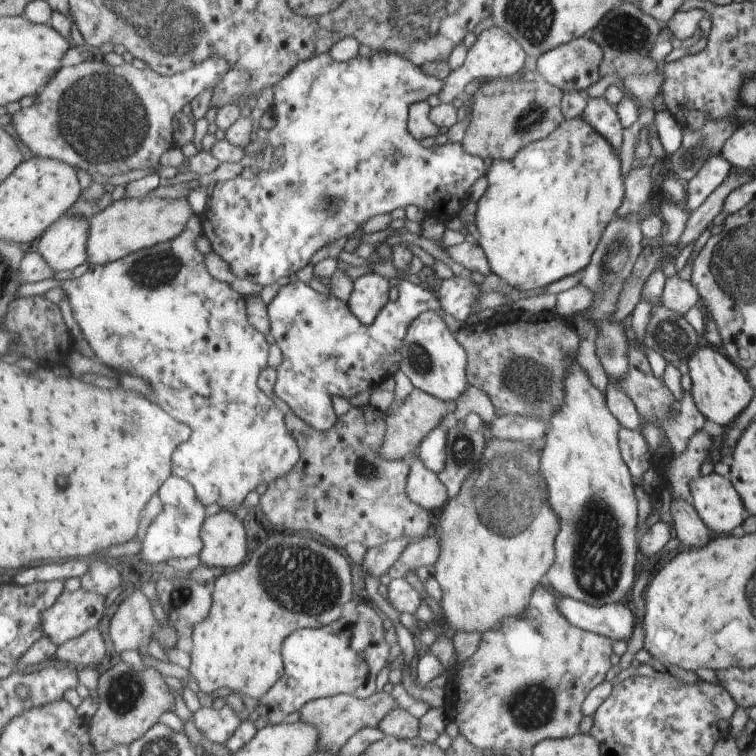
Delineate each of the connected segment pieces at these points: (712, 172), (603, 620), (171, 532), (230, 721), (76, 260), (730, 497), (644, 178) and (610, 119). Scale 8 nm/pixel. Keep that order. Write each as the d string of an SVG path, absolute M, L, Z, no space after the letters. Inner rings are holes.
M713 154L706 160L698 173L685 183L687 190L684 205L696 211L726 181L733 167L721 154Z
M561 597L558 612L576 628L591 631L612 640L630 640L637 620L626 604L590 606L570 597Z
M174 474L167 485L160 490L160 494L166 502L165 510L150 526L139 553L144 558L144 562L166 569L166 562L170 558L191 558L202 554L203 531L209 517L207 506L200 500L196 488L187 479Z
M222 701L211 709L202 707L194 716L193 726L203 732L203 735L212 742L227 744L227 741L242 725L236 712Z
M65 215L41 239L39 252L56 272L73 271L90 258L88 240L90 219Z
M716 473L701 475L691 483L690 491L692 494L690 503L713 536L730 535L734 528L743 525L746 504L743 503L742 496L735 490L734 484L728 478L722 478Z
M638 166L626 174L627 197L624 198L623 206L620 206L620 216L628 216L632 212L642 210L642 206L650 200L655 186L652 183L650 172L653 166Z
M585 95L588 104L581 115L599 134L608 140L611 146L620 150L623 144L623 127L614 106L608 104L605 97L592 98Z

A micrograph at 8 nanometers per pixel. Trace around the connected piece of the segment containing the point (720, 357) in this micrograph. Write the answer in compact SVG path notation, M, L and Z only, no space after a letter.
M712 345L700 348L686 363L689 367L688 376L692 379L690 390L692 400L706 420L719 424L723 428L734 422L751 405L750 400L753 400L752 394L755 392L752 392L748 380L732 362L728 362L724 354L718 352L717 348L712 348Z

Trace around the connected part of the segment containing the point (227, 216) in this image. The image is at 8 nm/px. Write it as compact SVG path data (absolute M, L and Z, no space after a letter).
M329 53L316 54L316 57L308 58L304 62L298 62L288 76L284 76L282 80L276 82L273 88L274 107L272 114L276 120L276 126L269 131L268 143L270 144L269 155L274 154L275 158L284 158L285 162L282 168L276 174L276 182L274 182L274 194L276 200L270 200L270 192L272 186L266 186L266 180L272 182L272 178L260 178L256 176L254 180L245 178L243 174L236 178L224 182L217 182L212 190L210 202L208 202L208 211L203 216L204 238L207 248L213 250L224 261L228 262L232 274L238 279L247 279L254 284L260 284L263 288L268 284L276 283L280 278L286 278L298 270L308 266L310 258L314 256L314 252L318 252L322 246L334 243L342 237L352 235L357 229L361 228L364 222L368 222L370 218L392 213L396 208L404 209L413 205L426 215L438 216L438 212L446 212L446 206L456 202L459 209L465 207L468 203L468 195L470 188L485 176L486 168L484 162L480 160L479 155L470 154L465 150L462 142L448 141L442 146L434 145L432 148L424 148L420 142L414 140L407 128L409 109L412 104L426 101L428 96L432 94L438 95L443 91L443 78L435 78L428 76L418 64L414 64L406 56L400 54L373 54L370 58L362 58L356 56L348 62L335 62Z

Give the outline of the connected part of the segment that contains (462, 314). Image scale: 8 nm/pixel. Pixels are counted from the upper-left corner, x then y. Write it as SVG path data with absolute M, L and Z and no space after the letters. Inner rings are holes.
M460 276L442 280L442 285L437 292L440 308L446 314L465 322L472 315L472 304L478 300L480 293L475 283Z

